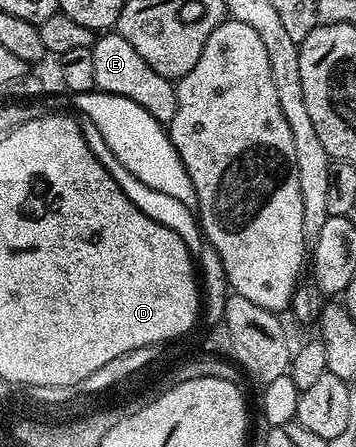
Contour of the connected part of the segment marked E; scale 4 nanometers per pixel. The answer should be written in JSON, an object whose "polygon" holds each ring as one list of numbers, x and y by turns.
{"polygon":[[117,32,100,33,91,51,96,91,133,100,133,104,145,108,149,116,164,124,170,124,179,107,172,79,153,72,153,68,149,68,149,64,145,64,145,60,141,60,141,55,133,49,133,44,129,44,129,40,125,40]]}

